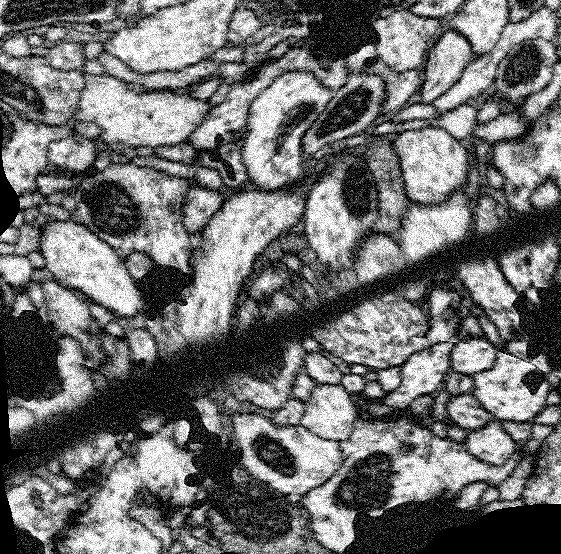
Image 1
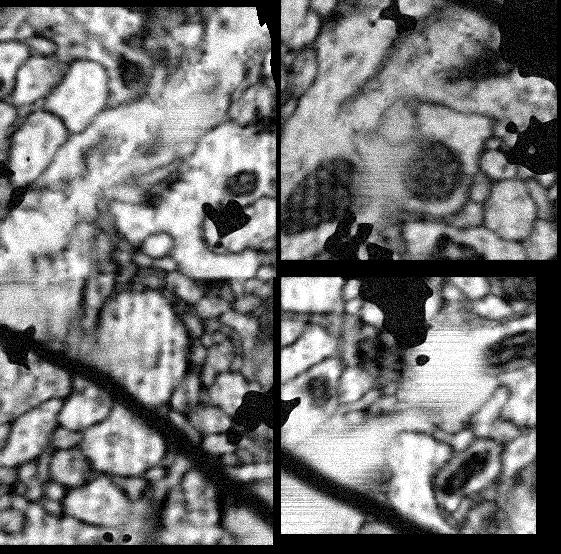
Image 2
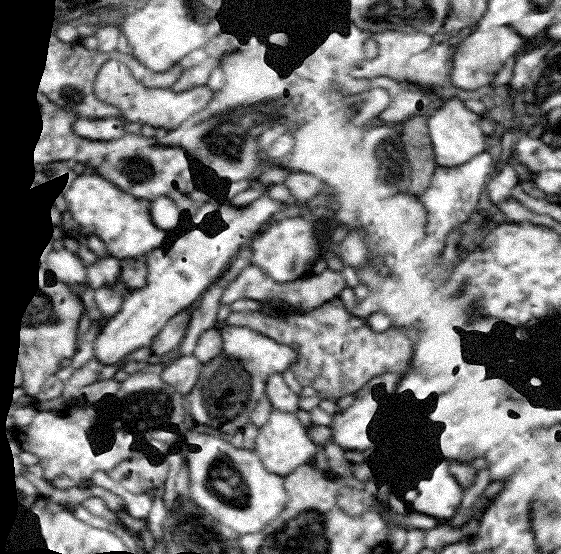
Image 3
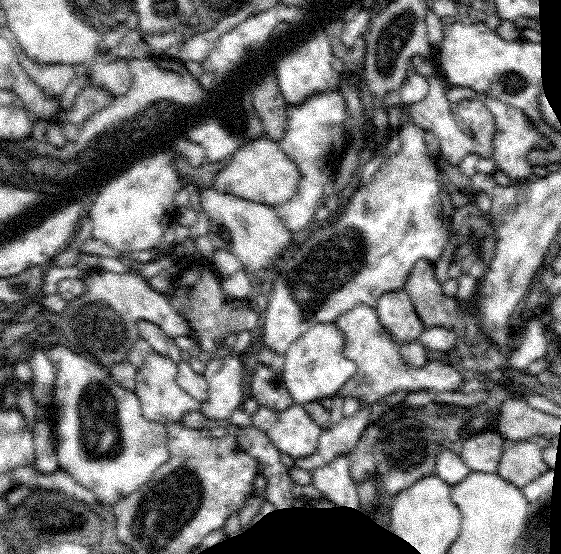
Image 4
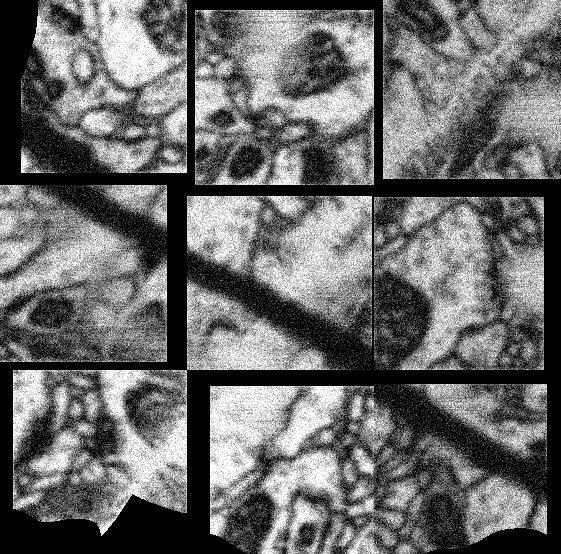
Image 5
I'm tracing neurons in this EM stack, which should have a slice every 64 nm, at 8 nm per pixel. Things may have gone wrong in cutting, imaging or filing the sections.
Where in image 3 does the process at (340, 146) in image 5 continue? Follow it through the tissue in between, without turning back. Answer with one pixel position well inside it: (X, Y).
(420, 151)

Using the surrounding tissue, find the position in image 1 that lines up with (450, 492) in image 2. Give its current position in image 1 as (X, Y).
(311, 139)

